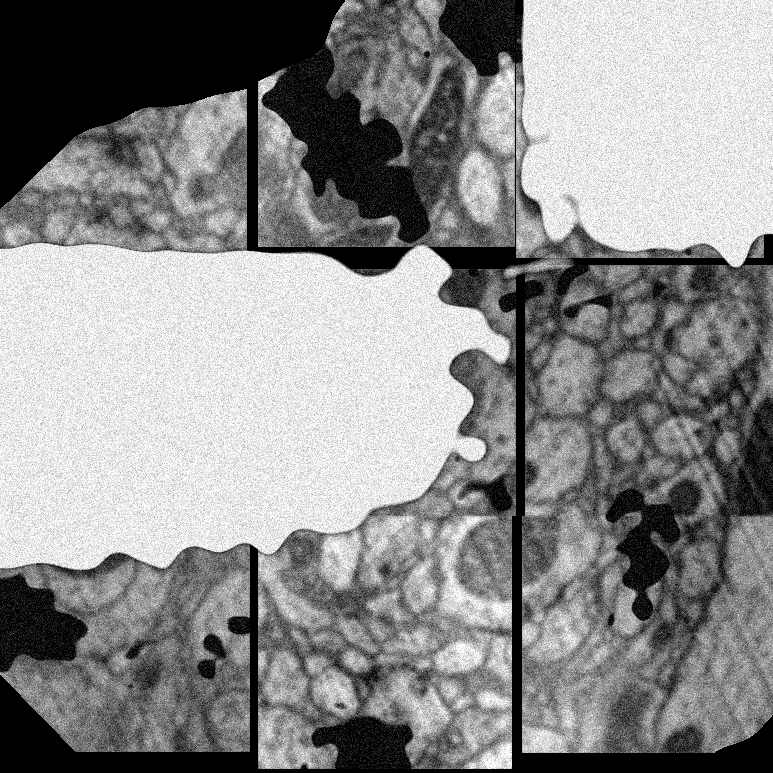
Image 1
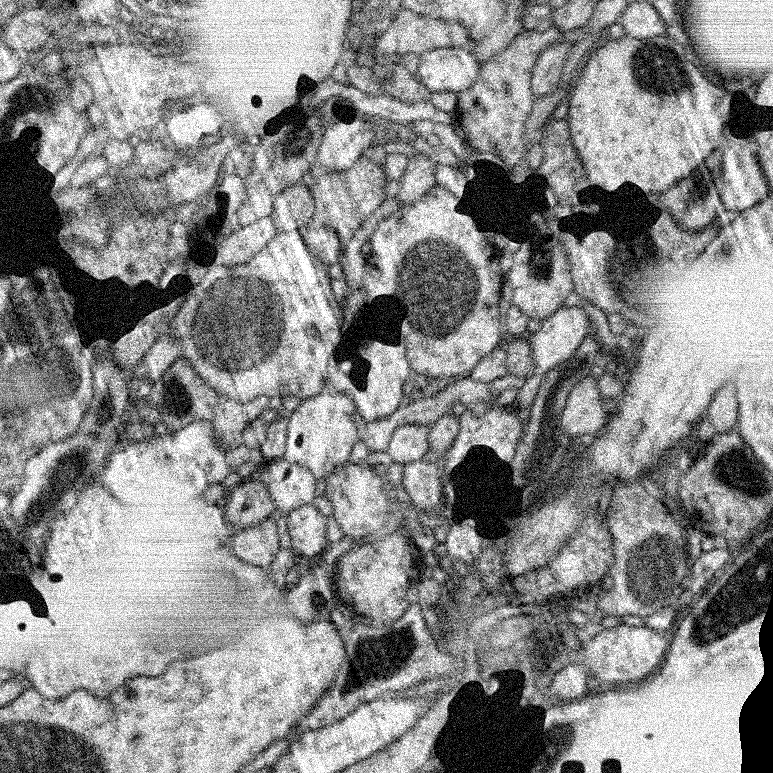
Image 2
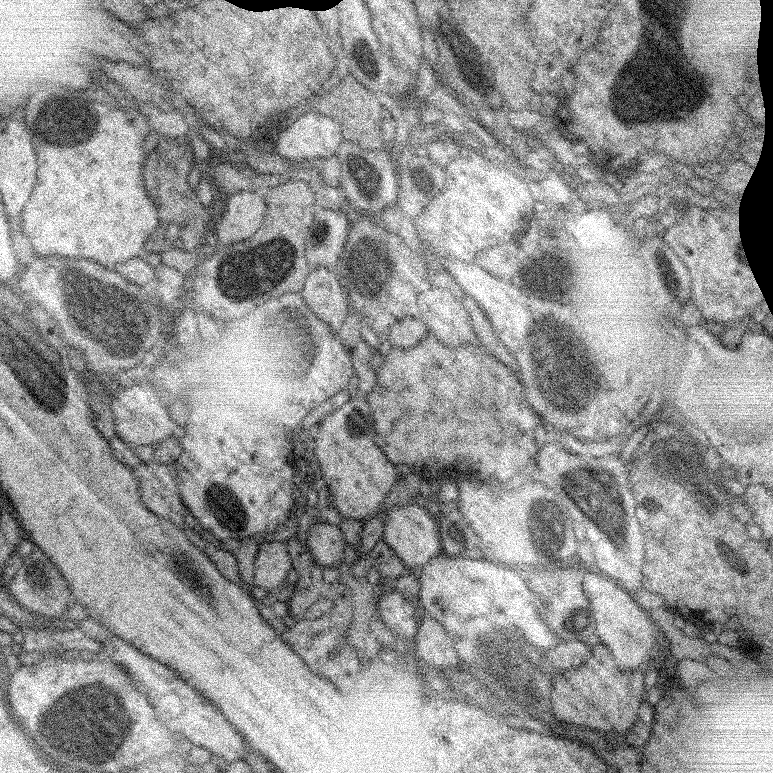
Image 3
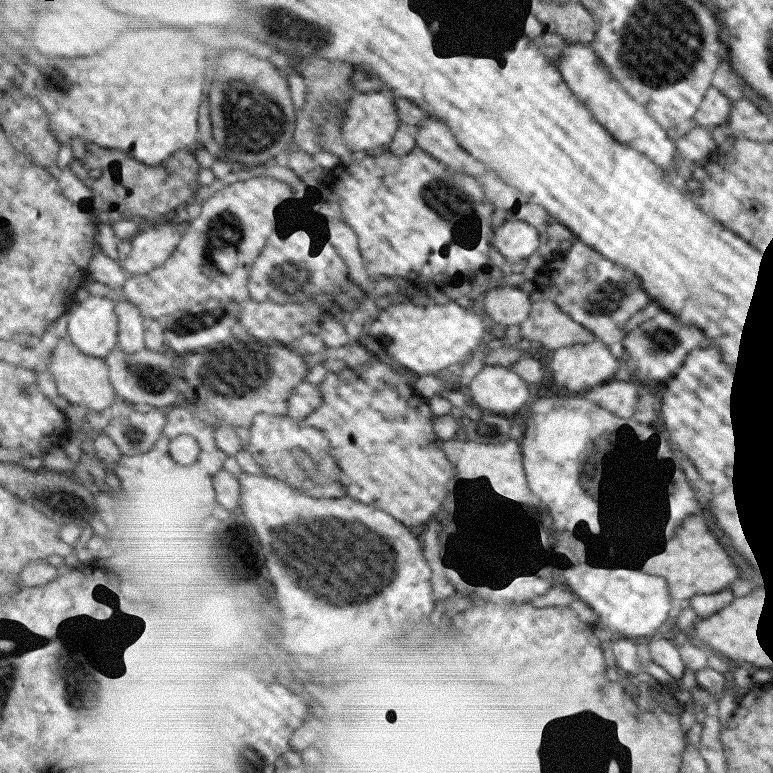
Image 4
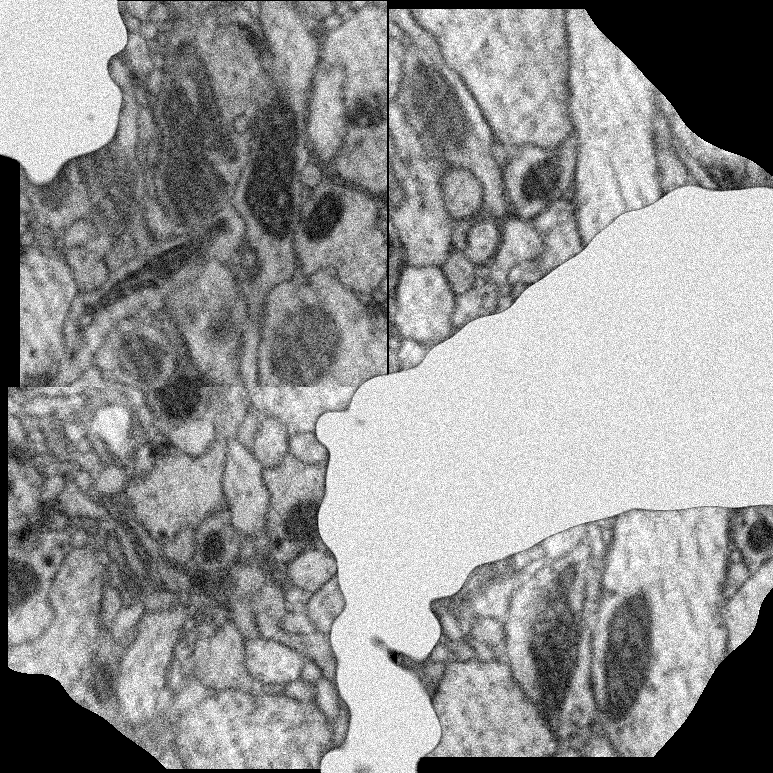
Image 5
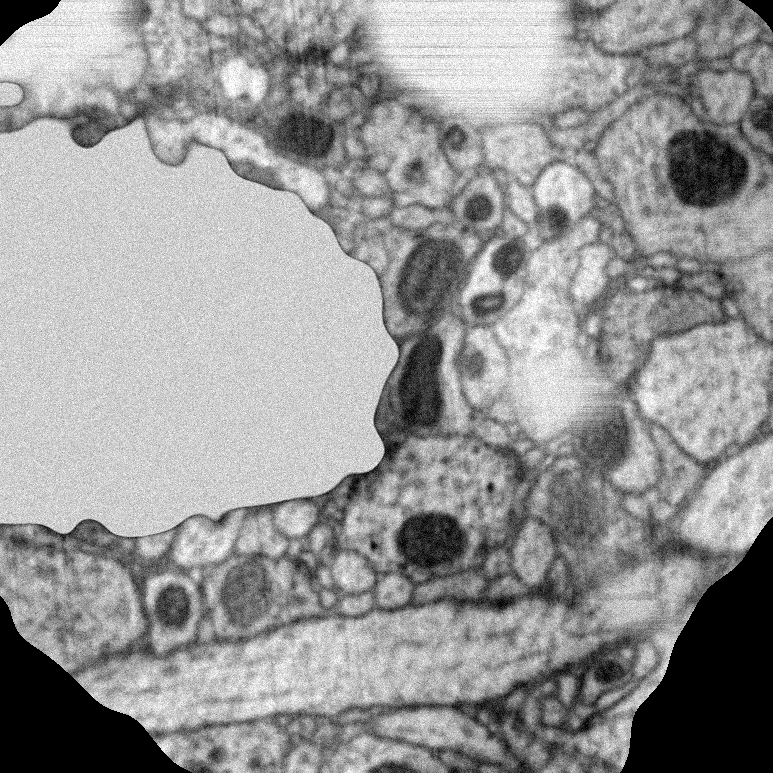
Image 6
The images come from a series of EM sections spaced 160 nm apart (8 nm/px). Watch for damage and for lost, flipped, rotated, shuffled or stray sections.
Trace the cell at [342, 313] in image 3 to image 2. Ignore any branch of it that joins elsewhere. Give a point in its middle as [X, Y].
[419, 176]

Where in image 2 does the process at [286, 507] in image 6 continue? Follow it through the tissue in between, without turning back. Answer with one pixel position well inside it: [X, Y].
[409, 442]

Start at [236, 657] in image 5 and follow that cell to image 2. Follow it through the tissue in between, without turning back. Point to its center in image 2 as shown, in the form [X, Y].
[411, 33]

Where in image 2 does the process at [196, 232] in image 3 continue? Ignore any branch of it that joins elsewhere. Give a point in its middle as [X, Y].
[560, 168]

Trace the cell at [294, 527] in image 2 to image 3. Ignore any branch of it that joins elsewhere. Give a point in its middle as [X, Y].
[395, 609]

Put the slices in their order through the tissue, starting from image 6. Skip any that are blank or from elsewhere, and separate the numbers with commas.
6, 4, 3, 5, 1, 2

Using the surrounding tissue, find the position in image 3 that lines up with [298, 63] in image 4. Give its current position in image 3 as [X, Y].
[72, 372]

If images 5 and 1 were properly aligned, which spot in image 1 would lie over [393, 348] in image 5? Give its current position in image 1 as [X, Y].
[535, 400]

